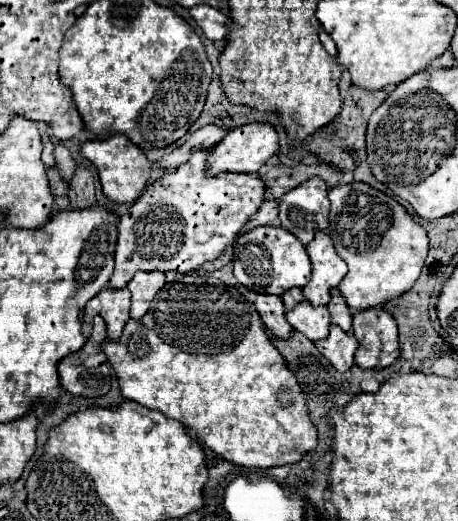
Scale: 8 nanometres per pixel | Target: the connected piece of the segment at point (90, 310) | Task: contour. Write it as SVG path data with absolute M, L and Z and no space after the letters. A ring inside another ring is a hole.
M102 289L96 297L86 303L84 321L90 323L94 315L102 315L108 327L108 339L116 341L122 333L122 327L130 319L130 293L128 289Z

